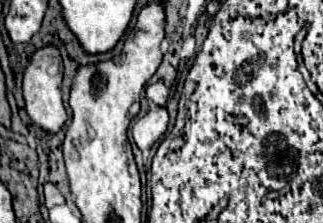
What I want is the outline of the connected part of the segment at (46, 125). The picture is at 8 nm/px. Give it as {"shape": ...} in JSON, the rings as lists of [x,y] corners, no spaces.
{"shape":[[[46,44],[38,48],[26,70],[24,70],[24,100],[26,100],[26,112],[34,124],[48,132],[58,132],[62,124],[66,122],[66,110],[62,104],[62,94],[60,94],[60,84],[62,84],[62,56],[60,50],[54,44]]]}

